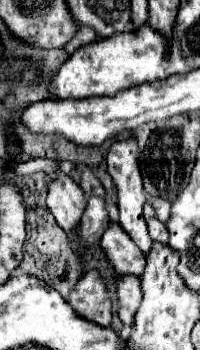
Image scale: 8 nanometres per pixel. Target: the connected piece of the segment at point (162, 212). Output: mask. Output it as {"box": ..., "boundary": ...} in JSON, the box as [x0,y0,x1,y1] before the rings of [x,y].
{"box":[150,198,172,222],"boundary":[[[150,198],[150,202],[154,204],[154,208],[156,208],[156,216],[162,220],[162,222],[166,222],[168,220],[168,214],[170,214],[170,208],[172,208],[172,204],[170,202],[166,202],[166,200],[160,200],[160,198]]]}

